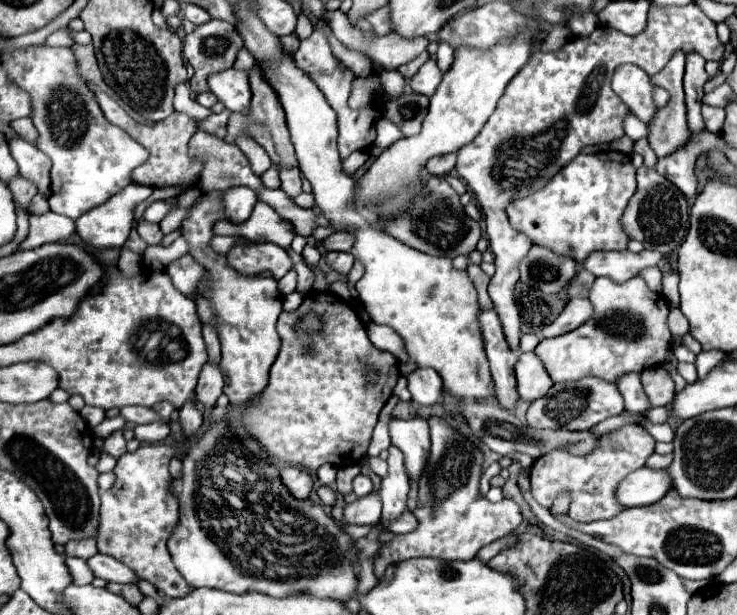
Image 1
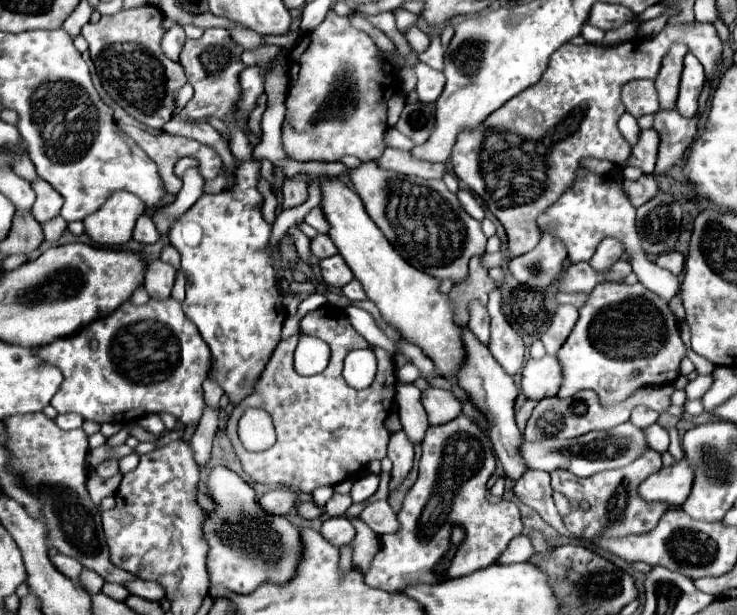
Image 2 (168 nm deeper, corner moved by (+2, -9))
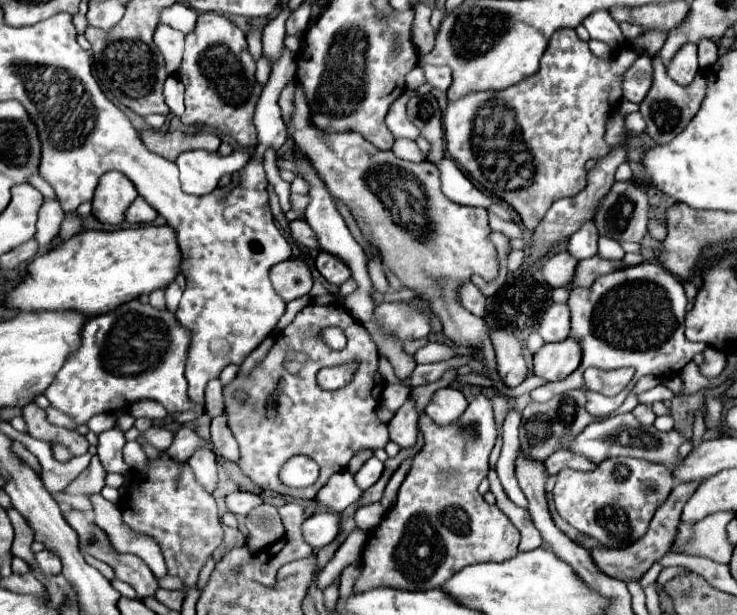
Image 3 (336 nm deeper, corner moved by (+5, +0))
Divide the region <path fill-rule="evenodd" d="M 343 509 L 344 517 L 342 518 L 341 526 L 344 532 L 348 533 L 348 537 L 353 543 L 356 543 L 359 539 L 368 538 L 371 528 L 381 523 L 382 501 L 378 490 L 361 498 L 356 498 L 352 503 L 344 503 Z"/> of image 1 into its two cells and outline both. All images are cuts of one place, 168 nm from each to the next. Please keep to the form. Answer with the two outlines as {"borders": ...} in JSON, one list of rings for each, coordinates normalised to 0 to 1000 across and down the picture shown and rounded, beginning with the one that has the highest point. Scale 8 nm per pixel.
{"borders":[[[[513,797],[483,810],[478,818],[467,818],[465,828],[463,855],[502,854],[505,859],[517,850],[518,815]]],[[[474,854],[474,855],[464,855],[467,865],[472,867],[472,873],[475,873],[479,883],[483,883],[487,876],[493,878],[494,875],[499,875],[501,865],[503,865],[502,854]]]]}

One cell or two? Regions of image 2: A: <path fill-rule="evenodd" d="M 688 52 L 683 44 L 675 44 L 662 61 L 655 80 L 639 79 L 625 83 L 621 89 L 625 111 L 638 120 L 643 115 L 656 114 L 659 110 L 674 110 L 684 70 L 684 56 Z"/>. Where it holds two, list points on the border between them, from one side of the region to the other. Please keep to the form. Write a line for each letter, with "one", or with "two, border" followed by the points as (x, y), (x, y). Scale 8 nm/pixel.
A: two, border (654, 80), (654, 93), (657, 96), (659, 109)

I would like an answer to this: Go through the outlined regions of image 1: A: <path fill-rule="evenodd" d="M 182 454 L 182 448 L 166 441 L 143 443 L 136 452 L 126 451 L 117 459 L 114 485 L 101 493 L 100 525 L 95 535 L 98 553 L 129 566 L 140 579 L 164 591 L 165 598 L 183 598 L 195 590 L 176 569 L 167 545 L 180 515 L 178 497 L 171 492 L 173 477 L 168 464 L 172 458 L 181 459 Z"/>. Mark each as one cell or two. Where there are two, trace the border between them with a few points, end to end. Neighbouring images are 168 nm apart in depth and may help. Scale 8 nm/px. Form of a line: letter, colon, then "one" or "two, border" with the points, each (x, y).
A: one

